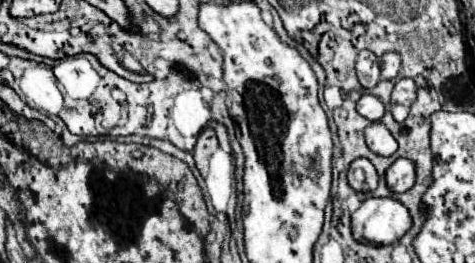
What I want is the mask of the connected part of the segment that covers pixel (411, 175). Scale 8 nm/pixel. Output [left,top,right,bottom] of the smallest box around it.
[385,159,415,193]

